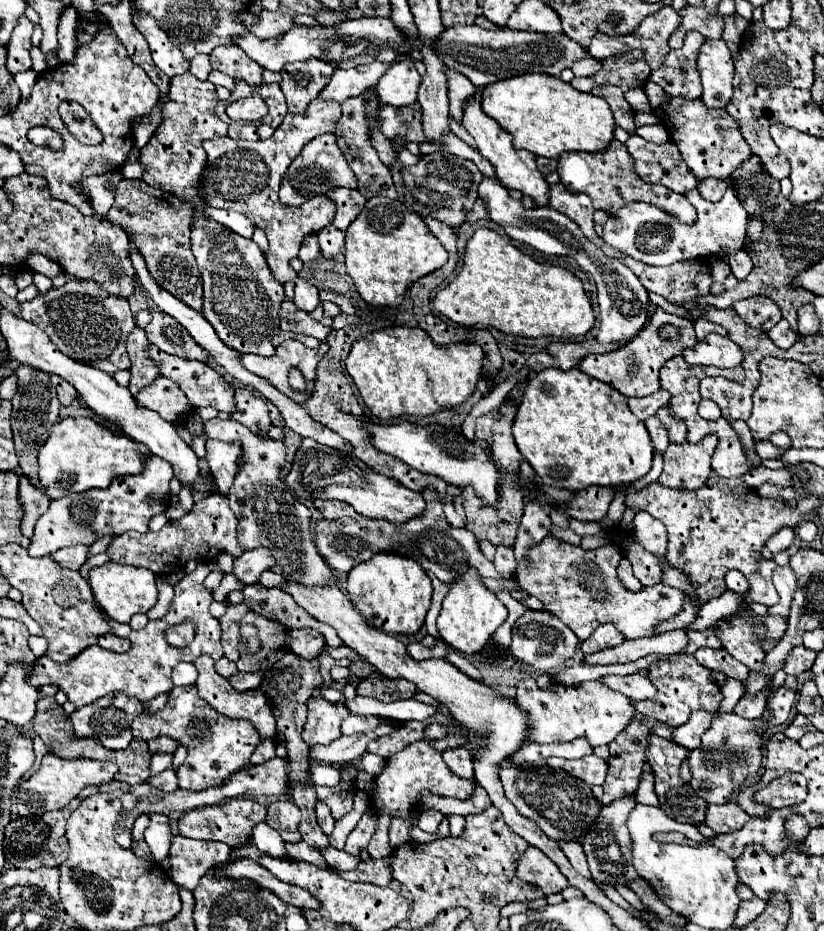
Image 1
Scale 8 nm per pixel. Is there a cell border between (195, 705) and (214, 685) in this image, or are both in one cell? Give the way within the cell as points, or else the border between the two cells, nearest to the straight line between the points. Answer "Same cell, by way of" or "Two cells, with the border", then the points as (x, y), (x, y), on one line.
Two cells, with the border (196, 685), (199, 694), (217, 712), (229, 718), (247, 719), (259, 731), (262, 740), (253, 752), (249, 764)

